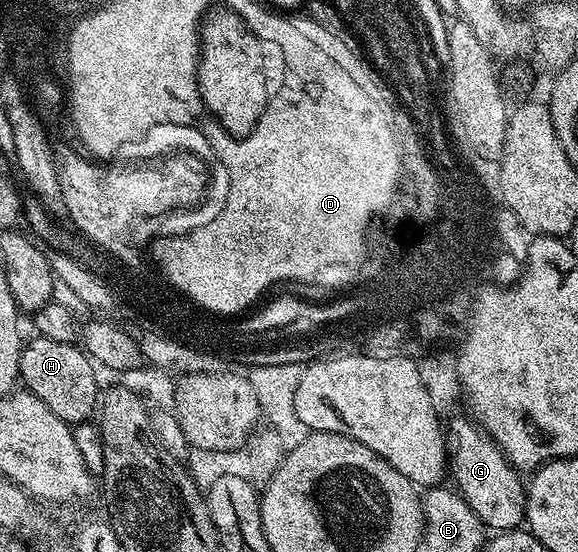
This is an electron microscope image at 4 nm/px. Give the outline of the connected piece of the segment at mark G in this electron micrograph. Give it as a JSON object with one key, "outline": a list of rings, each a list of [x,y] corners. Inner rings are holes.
{"outline":[[[466,416],[455,417],[451,426],[445,429],[445,448],[449,454],[449,477],[452,477],[454,488],[459,496],[465,499],[471,510],[482,519],[484,526],[491,531],[506,531],[517,529],[524,524],[527,508],[527,495],[524,478],[517,472],[515,466],[510,465],[502,449],[479,428],[474,420]]]}

